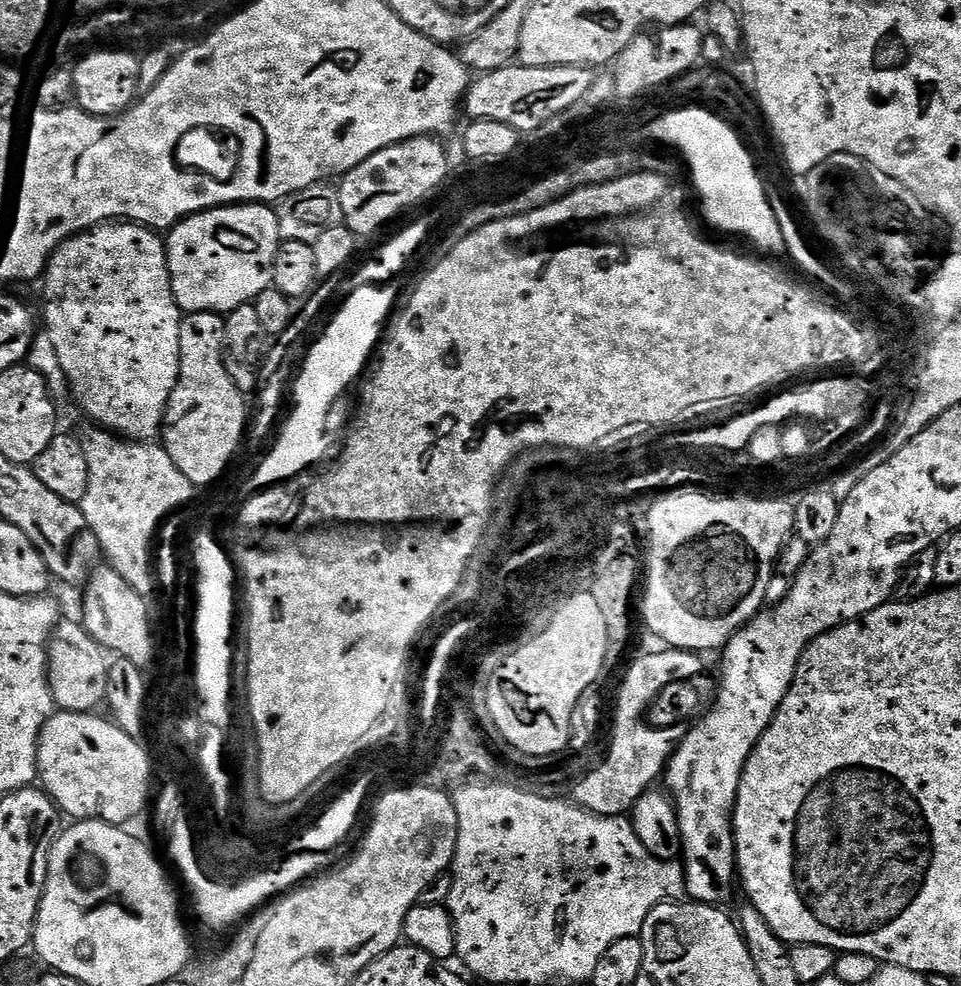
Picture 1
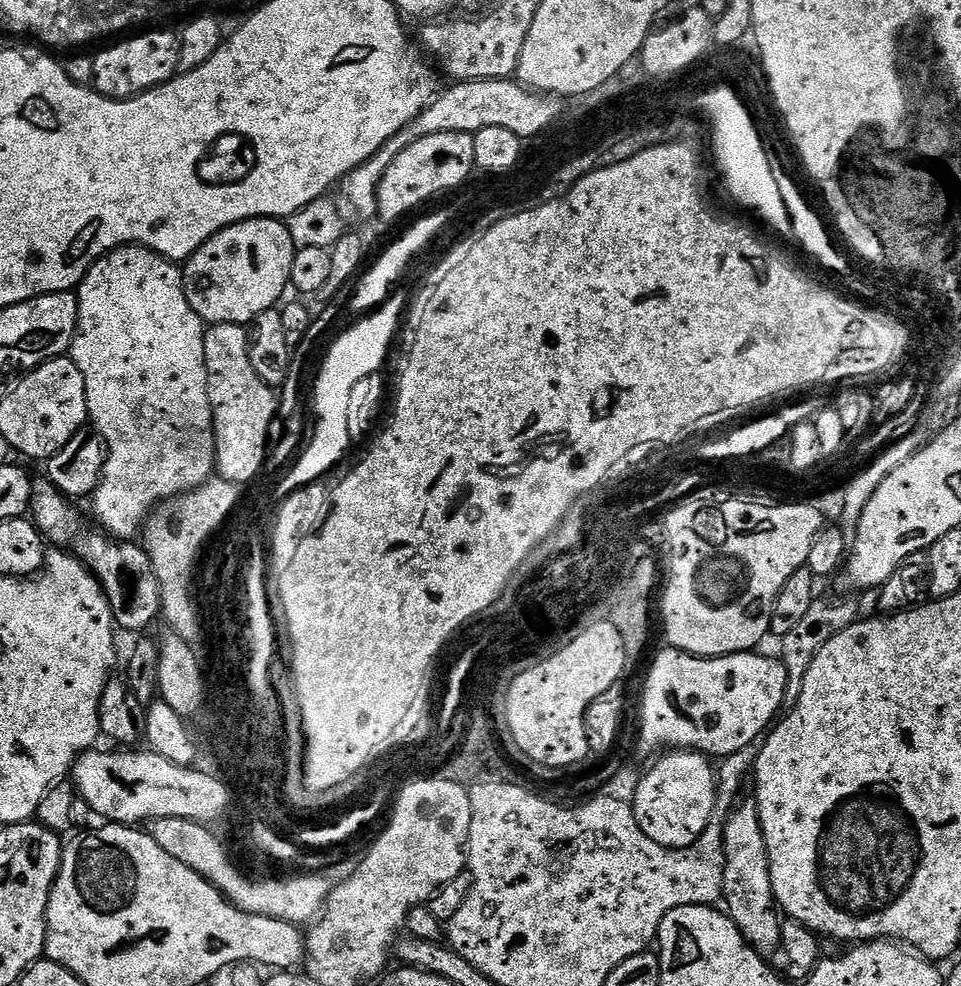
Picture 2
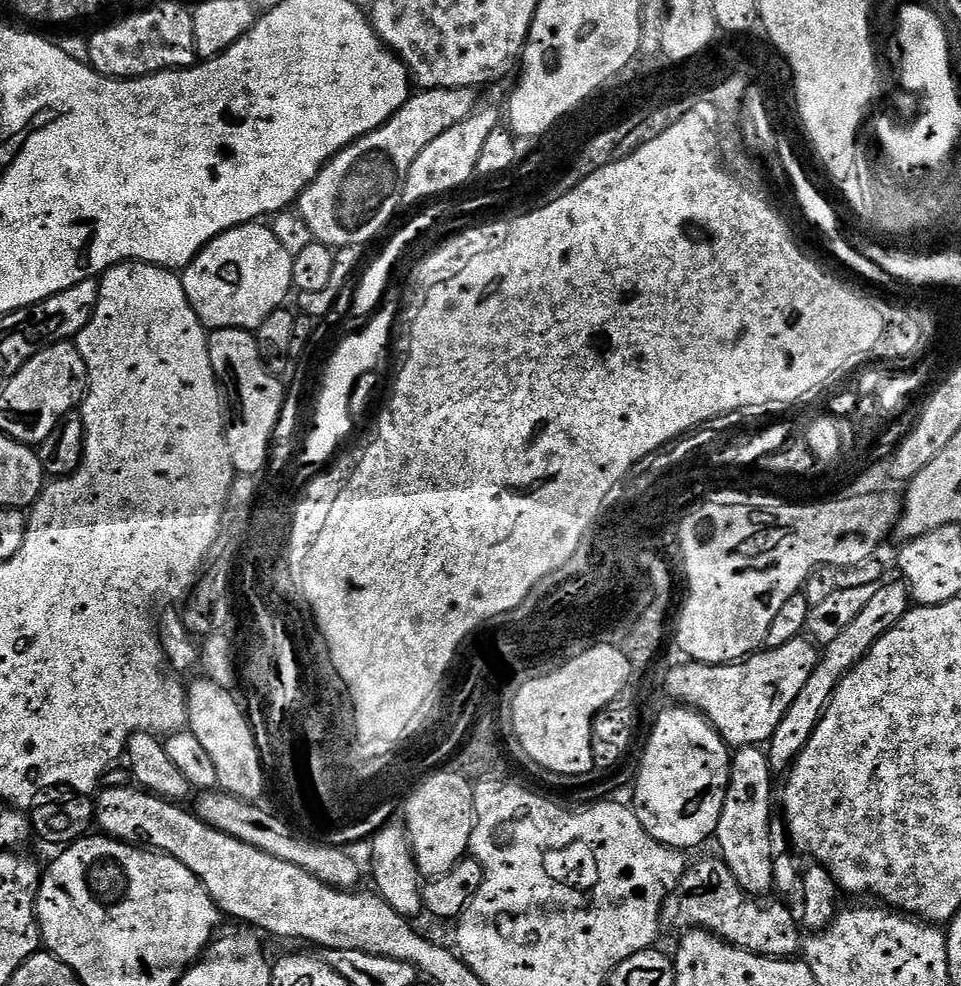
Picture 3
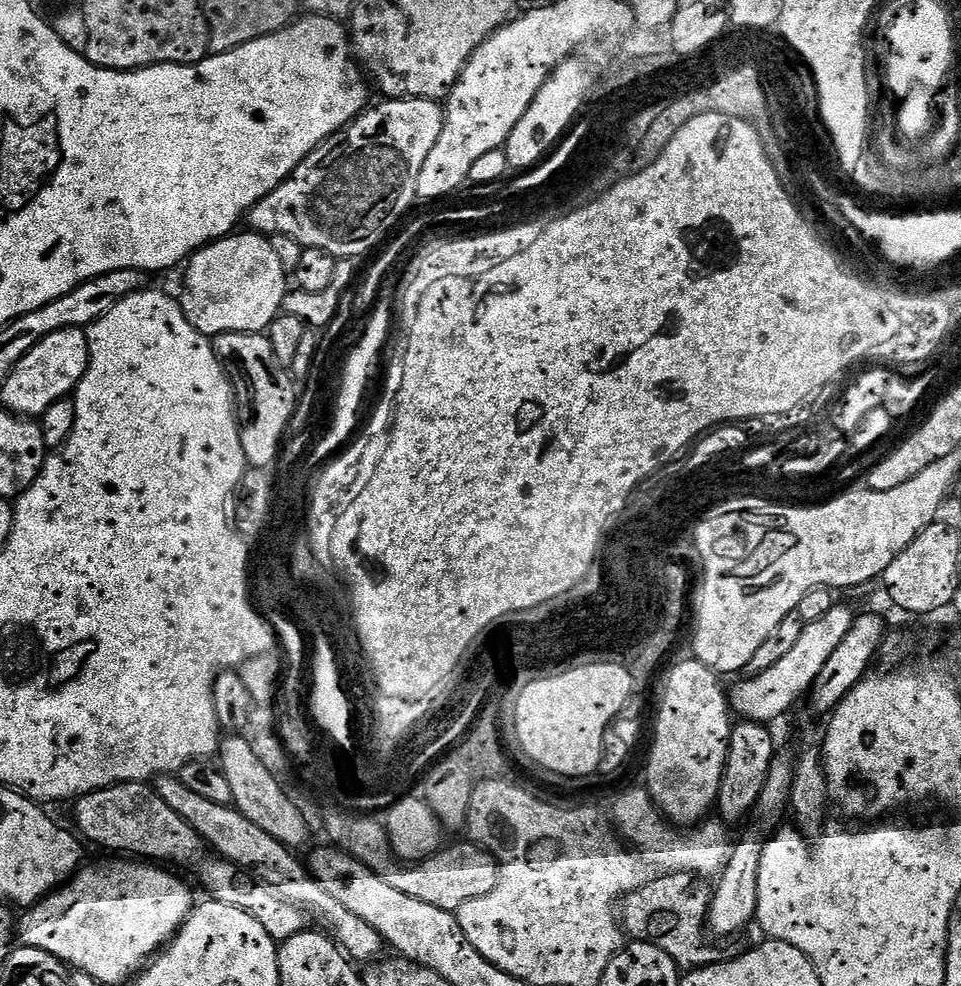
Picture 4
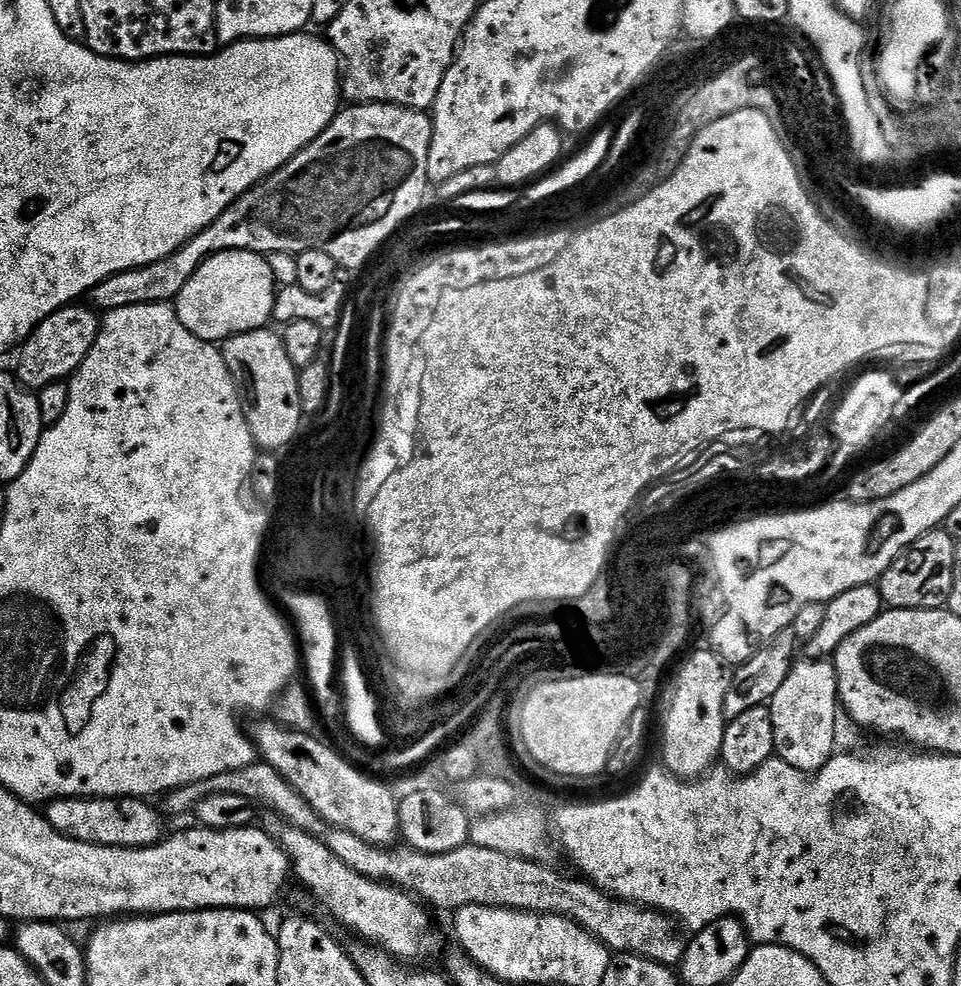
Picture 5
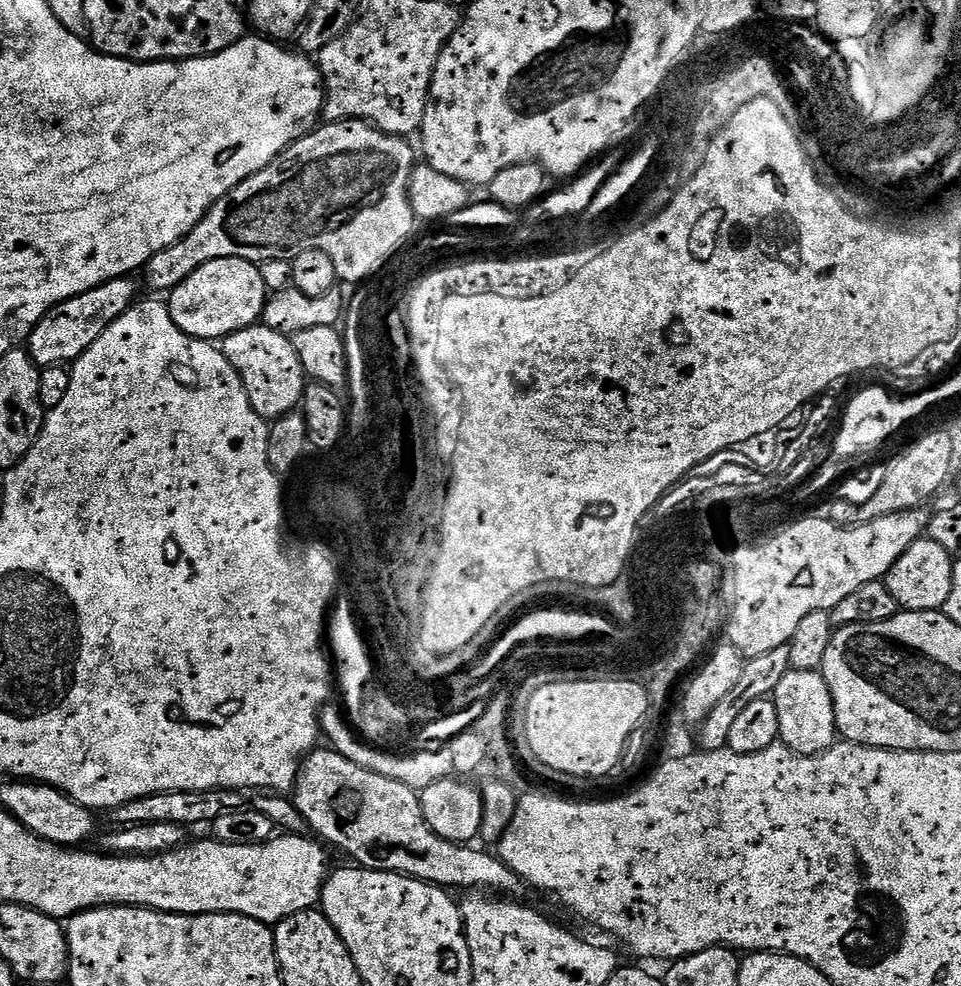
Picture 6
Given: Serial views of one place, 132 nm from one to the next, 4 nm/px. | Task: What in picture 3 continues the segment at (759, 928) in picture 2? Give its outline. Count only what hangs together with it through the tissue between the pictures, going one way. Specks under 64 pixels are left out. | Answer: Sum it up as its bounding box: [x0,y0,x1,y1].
[714,747,776,898]

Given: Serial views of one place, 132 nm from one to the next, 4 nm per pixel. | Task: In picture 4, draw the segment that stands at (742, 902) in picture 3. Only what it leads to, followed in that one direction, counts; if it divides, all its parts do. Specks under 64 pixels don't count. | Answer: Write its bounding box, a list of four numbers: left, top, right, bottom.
[618,872,724,970]

